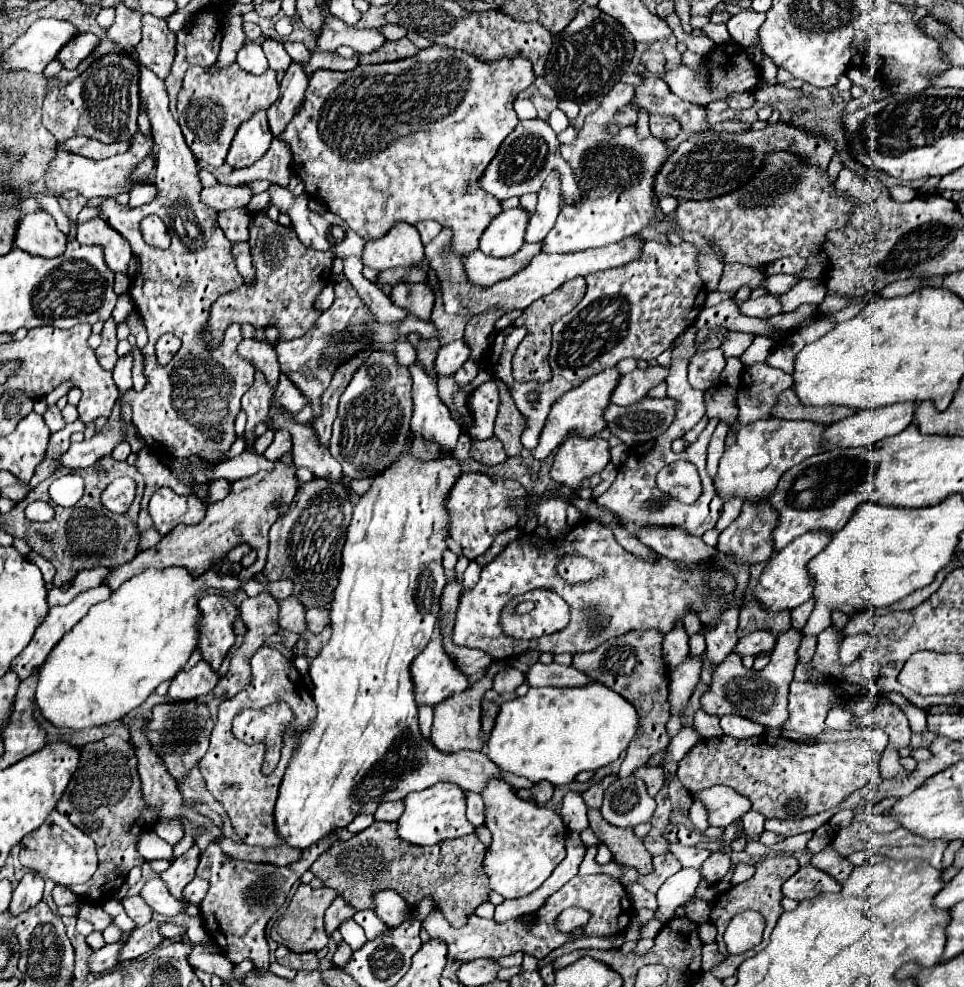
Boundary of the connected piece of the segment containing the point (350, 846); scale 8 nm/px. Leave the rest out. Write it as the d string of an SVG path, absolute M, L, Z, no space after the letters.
M375 822L371 828L349 840L337 840L315 860L311 872L323 882L323 886L335 888L357 912L373 910L373 894L391 888L405 898L409 912L417 910L421 898L431 896L433 906L443 912L453 928L465 926L477 906L489 902L489 878L485 878L479 868L485 844L475 834L469 834L435 846L413 846L403 842L395 828L393 822Z

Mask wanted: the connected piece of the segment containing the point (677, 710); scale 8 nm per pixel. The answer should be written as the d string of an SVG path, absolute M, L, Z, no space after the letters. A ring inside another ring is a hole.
M689 654L689 658L685 658L685 662L681 662L681 666L677 666L677 670L673 670L671 674L671 684L669 684L669 704L671 704L671 714L679 714L683 712L685 704L689 702L695 684L701 678L701 668L703 668L703 660L693 658Z

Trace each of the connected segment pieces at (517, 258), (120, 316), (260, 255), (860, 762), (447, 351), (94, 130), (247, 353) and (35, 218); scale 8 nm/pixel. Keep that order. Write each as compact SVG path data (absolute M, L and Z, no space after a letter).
M525 244L517 254L505 258L485 256L481 250L473 250L473 254L467 254L465 258L461 258L461 262L467 274L467 282L475 286L491 286L497 280L511 278L517 270L525 268L531 262L531 258L539 252L541 244Z
M124 294L118 297L117 303L113 309L111 317L118 324L132 312L134 304L129 294Z
M265 210L249 212L249 218L249 246L257 280L253 286L237 288L213 302L209 310L209 322L205 326L209 336L203 336L207 350L213 350L221 344L223 332L233 322L251 324L255 328L271 324L281 330L281 340L293 340L303 336L319 318L319 312L313 308L313 304L329 282L335 256L331 252L309 250L301 244L297 234L293 234L291 226L281 226L279 222L271 220Z
M761 734L745 740L721 736L697 742L697 746L693 746L693 750L679 762L677 778L693 800L689 818L695 828L703 832L709 826L708 814L697 794L717 784L727 784L747 796L753 802L753 810L765 818L793 820L837 806L853 790L871 780L879 780L881 774L879 756L861 738L829 744L801 744L783 736Z
M455 340L443 348L439 348L437 360L435 360L435 368L439 372L439 376L451 376L455 374L465 360L469 360L471 348L463 342L463 340Z
M111 52L95 60L71 82L51 80L47 84L41 120L59 144L71 136L87 136L103 144L123 142L129 140L137 130L137 112L141 100L131 98L131 94L137 94L137 62L133 62L133 58L125 58L125 54Z
M243 340L237 352L249 360L257 370L261 370L269 382L269 386L277 386L279 378L279 364L273 346L269 342L257 342L257 340Z
M27 214L19 222L15 246L33 256L57 258L57 254L65 252L67 236L57 228L51 214Z

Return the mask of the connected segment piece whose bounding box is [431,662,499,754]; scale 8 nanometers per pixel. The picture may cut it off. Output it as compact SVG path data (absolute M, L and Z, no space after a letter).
M493 662L489 666L489 670L485 672L485 676L481 680L477 680L477 684L473 684L471 688L467 688L461 694L453 694L451 698L447 698L445 702L441 702L435 710L435 720L433 720L433 728L431 728L431 742L433 746L437 746L437 750L445 752L445 754L453 754L453 752L461 752L461 750L483 750L483 742L481 742L481 700L483 694L491 688L493 676L499 672L497 662Z

